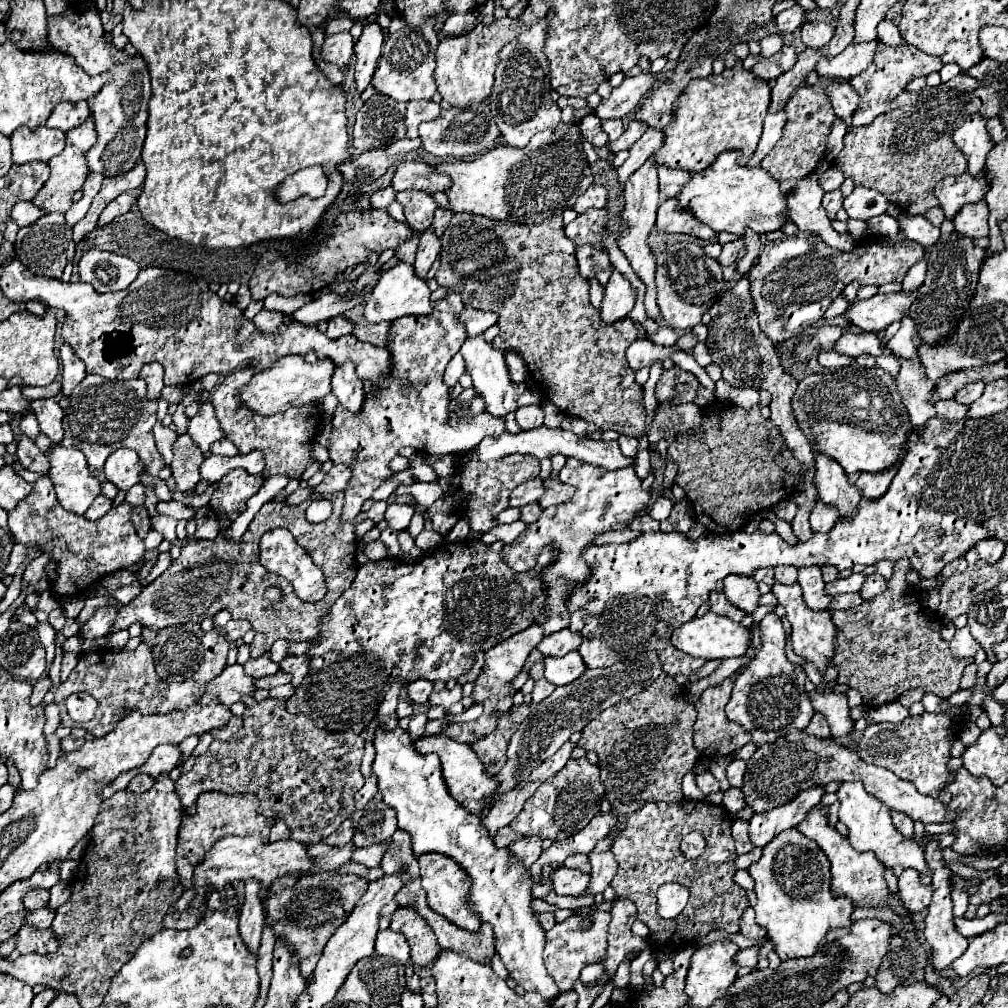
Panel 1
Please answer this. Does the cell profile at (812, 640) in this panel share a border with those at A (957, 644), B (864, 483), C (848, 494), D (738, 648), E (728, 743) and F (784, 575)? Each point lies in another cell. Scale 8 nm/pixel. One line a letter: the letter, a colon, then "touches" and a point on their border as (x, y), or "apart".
A: apart
B: apart
C: apart
D: apart
E: apart
F: touches (784, 583)

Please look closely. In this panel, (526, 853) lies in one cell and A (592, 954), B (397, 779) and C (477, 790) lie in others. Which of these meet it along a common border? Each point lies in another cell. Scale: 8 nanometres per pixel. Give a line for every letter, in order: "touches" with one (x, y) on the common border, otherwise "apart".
A: apart
B: touches (516, 859)
C: apart

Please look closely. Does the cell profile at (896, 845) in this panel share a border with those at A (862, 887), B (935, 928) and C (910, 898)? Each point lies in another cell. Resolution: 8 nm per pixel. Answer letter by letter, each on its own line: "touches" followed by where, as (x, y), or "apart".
A: touches (865, 850)
B: touches (927, 864)
C: touches (919, 875)

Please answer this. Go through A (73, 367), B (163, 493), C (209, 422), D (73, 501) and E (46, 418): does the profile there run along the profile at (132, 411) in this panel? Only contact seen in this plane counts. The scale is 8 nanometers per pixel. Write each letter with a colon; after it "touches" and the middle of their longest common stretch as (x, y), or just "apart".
A: touches (76, 387)
B: touches (151, 473)
C: apart
D: touches (81, 451)
E: touches (61, 422)

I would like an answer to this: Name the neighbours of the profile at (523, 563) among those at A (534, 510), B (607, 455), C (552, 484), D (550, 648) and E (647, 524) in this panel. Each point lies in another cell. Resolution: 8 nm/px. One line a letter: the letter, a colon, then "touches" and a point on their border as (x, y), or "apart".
A: touches (538, 519)
B: touches (598, 465)
C: touches (566, 501)
D: touches (556, 631)
E: touches (633, 519)

